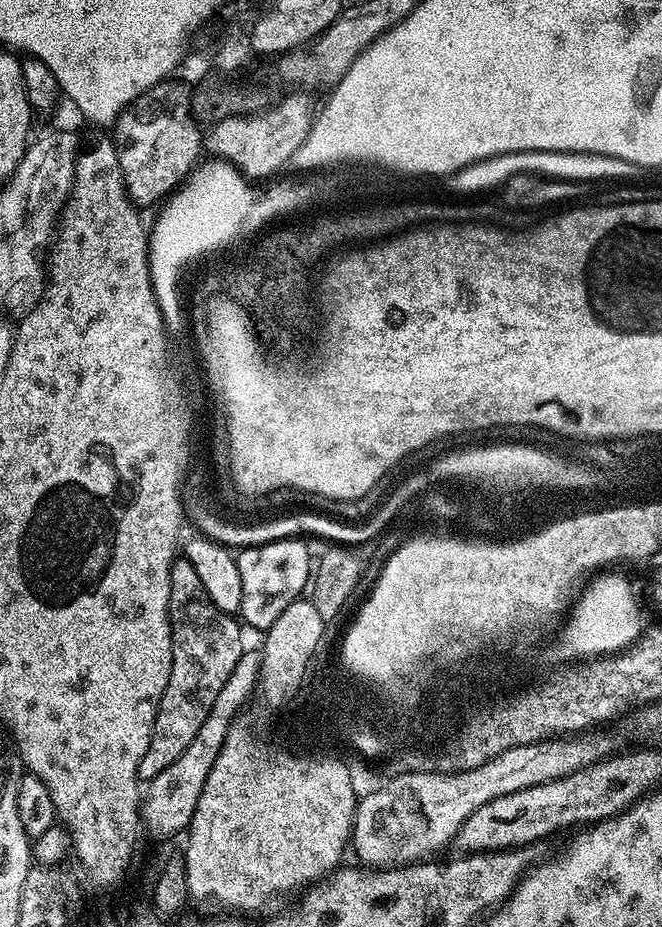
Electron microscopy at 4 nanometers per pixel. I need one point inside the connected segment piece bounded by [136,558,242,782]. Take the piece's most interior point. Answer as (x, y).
(206, 646)

